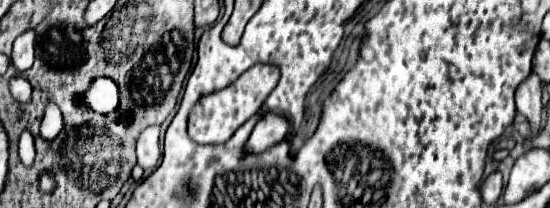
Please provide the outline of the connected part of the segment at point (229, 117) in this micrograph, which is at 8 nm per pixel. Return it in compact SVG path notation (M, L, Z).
M254 65L250 71L240 75L232 85L202 97L198 101L198 105L194 107L194 111L190 113L190 123L188 123L190 139L194 139L196 143L224 143L224 141L228 141L228 137L232 137L232 133L246 119L250 119L254 113L258 113L260 105L264 103L266 97L256 95L258 93L256 89L266 89L266 73L270 73L270 69L276 69L276 67L274 65Z

